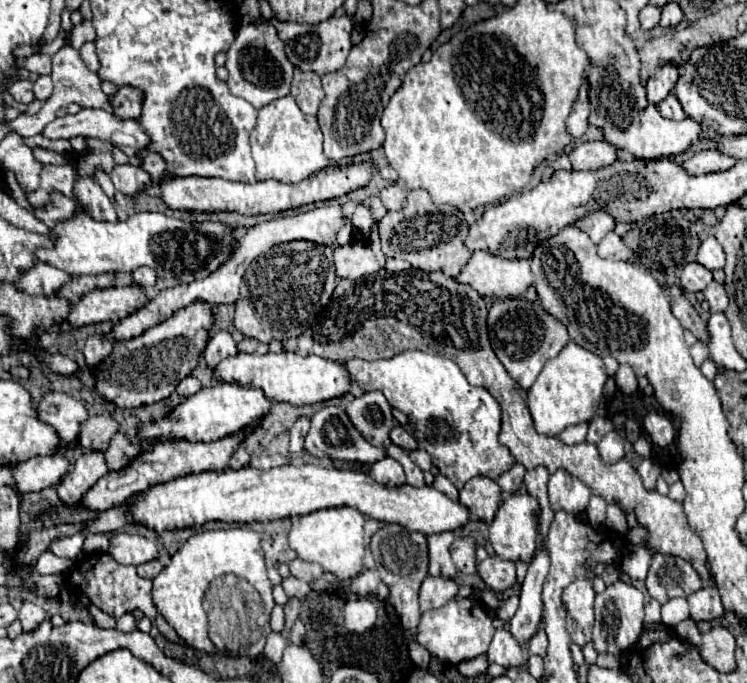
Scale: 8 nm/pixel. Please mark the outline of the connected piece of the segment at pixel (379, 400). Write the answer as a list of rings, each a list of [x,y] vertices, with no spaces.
[[[369,391],[355,397],[345,407],[355,429],[377,447],[389,443],[389,431],[393,429],[393,413],[381,391]]]

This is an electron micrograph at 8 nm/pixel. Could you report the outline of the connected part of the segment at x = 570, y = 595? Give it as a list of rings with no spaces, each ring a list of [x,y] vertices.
[[[579,579],[579,583],[571,583],[571,587],[567,587],[567,595],[563,595],[563,599],[567,599],[567,611],[571,611],[567,617],[571,641],[579,647],[585,647],[591,641],[591,629],[595,621],[595,591],[587,579]]]

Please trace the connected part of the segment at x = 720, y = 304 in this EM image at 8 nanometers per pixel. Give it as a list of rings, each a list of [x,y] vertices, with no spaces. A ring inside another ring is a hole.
[[[713,281],[713,283],[707,285],[707,289],[703,293],[705,293],[705,297],[707,297],[709,305],[711,305],[711,313],[719,313],[719,311],[727,309],[727,293],[725,293],[723,285]]]

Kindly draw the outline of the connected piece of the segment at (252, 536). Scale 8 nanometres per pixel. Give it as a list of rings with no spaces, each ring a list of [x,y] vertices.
[[[227,529],[227,531],[203,531],[187,539],[187,543],[171,557],[171,563],[153,579],[153,599],[157,611],[167,619],[167,623],[177,631],[177,635],[193,649],[205,653],[217,653],[219,649],[207,635],[207,621],[203,609],[203,595],[209,583],[223,575],[237,575],[247,579],[261,595],[265,603],[265,613],[273,609],[271,581],[267,577],[265,557],[261,551],[261,537],[251,529]]]

